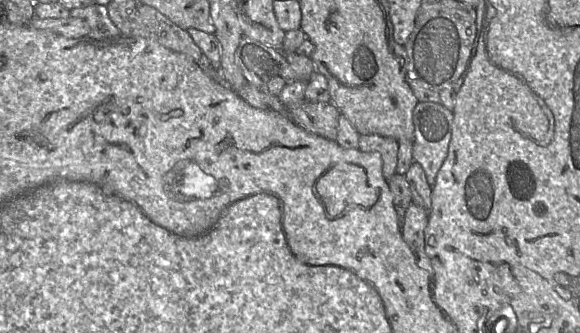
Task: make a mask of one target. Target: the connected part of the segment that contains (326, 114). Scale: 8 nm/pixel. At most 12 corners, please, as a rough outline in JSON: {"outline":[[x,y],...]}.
{"outline":[[305,100],[288,110],[296,125],[336,140],[340,112]]}

